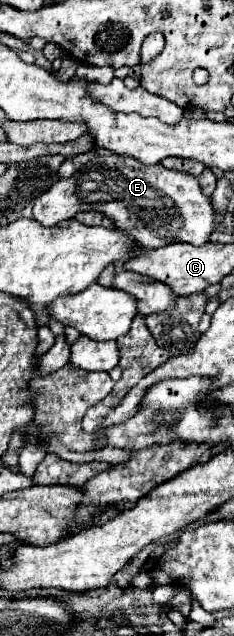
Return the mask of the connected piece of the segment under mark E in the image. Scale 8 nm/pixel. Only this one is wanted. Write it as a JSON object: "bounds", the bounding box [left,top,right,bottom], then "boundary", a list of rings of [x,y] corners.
{"bounds":[33,153,217,249],"boundary":[[[117,153],[97,155],[73,177],[59,179],[33,203],[33,217],[45,227],[73,219],[79,211],[103,213],[119,229],[131,231],[133,239],[145,249],[157,249],[177,241],[203,245],[209,241],[217,217],[211,199],[201,193],[201,185],[195,177],[169,171],[161,163],[143,165],[133,157],[121,157]]]}

